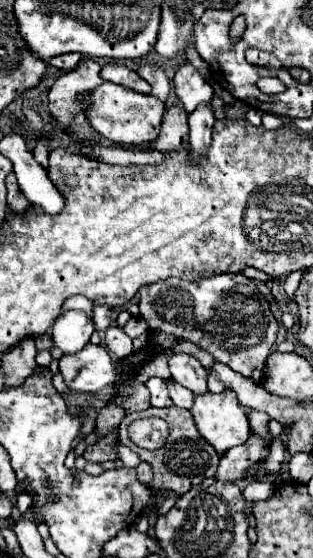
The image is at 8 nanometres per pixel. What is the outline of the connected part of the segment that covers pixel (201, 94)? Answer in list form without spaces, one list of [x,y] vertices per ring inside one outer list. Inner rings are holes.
[[[190,62],[180,64],[174,76],[174,90],[186,112],[192,112],[198,104],[210,102],[214,96],[212,86],[198,74],[198,70]]]

